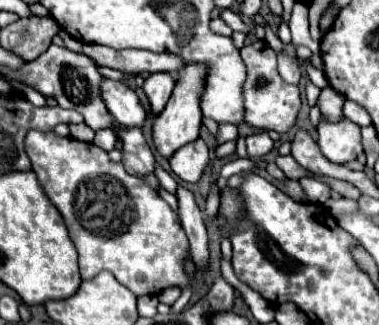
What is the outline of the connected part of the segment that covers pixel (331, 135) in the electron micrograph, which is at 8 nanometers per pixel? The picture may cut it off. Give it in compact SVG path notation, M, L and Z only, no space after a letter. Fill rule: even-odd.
M320 118L318 126L320 152L334 164L346 164L362 154L360 126L348 118L340 122L326 122Z

